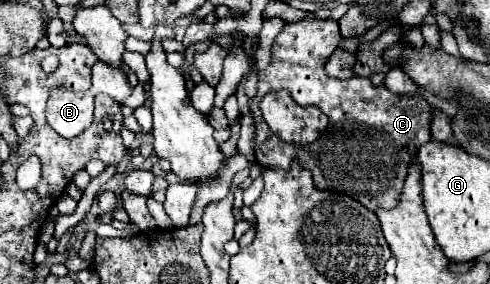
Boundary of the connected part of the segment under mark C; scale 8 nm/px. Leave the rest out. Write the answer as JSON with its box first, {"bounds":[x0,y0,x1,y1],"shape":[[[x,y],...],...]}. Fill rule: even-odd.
{"bounds":[252,20,430,210],"shape":[[[302,20],[302,22],[294,22],[294,24],[286,24],[282,28],[282,32],[278,34],[278,38],[272,44],[272,64],[258,72],[258,94],[254,98],[252,108],[252,116],[254,116],[254,124],[256,124],[256,162],[264,168],[268,166],[280,166],[280,168],[288,168],[290,162],[294,158],[302,160],[302,166],[308,168],[314,176],[314,182],[318,188],[322,190],[338,190],[344,192],[352,198],[356,198],[360,204],[364,204],[368,210],[376,210],[376,208],[392,208],[398,202],[404,178],[406,178],[406,168],[408,162],[414,160],[418,148],[430,140],[430,104],[420,96],[420,94],[396,94],[392,90],[388,90],[384,84],[374,86],[370,82],[370,78],[350,78],[350,80],[336,80],[336,78],[328,78],[324,64],[326,60],[332,56],[332,52],[338,48],[340,44],[340,28],[336,20]],[[270,90],[288,90],[292,94],[292,98],[298,104],[314,104],[320,106],[322,112],[326,112],[328,116],[332,116],[332,132],[340,132],[340,134],[332,134],[320,142],[314,144],[306,144],[306,146],[296,146],[290,142],[280,140],[264,122],[262,114],[260,114],[260,98],[270,92]],[[352,122],[354,128],[354,144],[334,144],[334,142],[342,142],[346,138],[350,138],[350,134],[344,134],[348,130],[348,124]]]}

